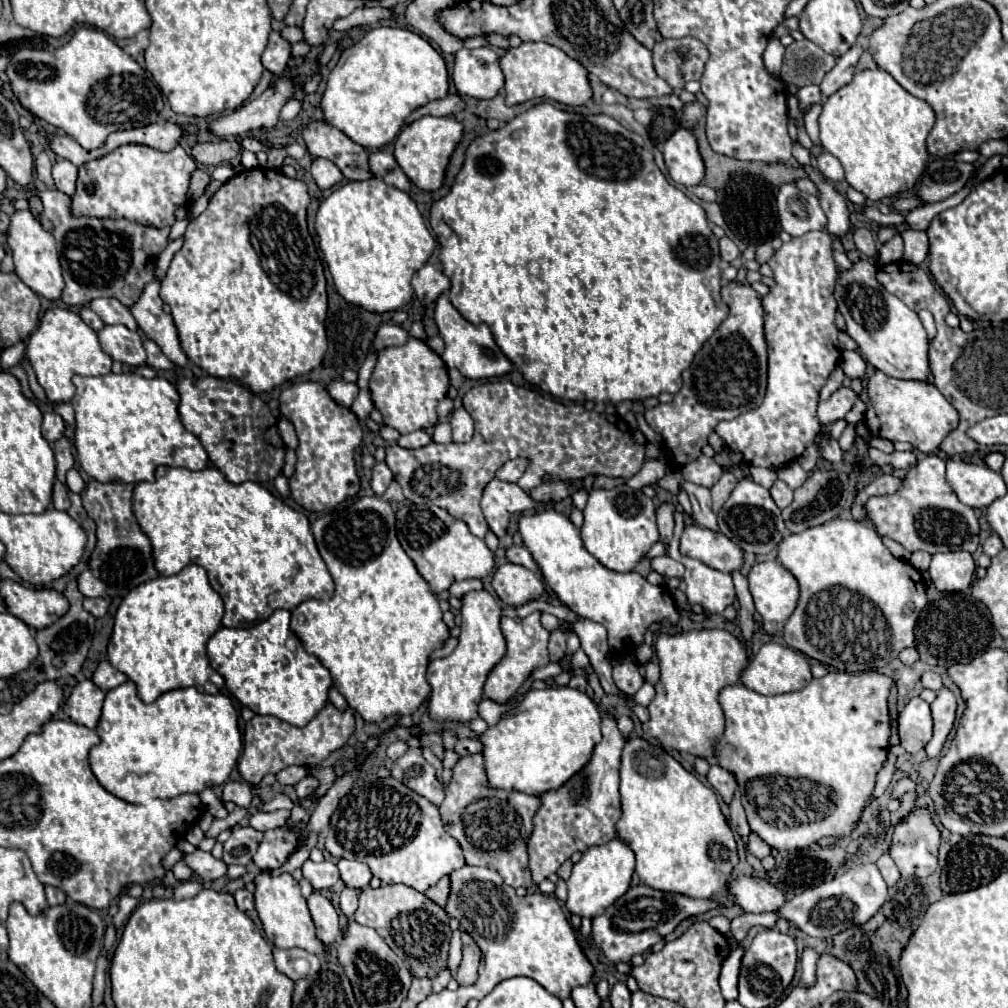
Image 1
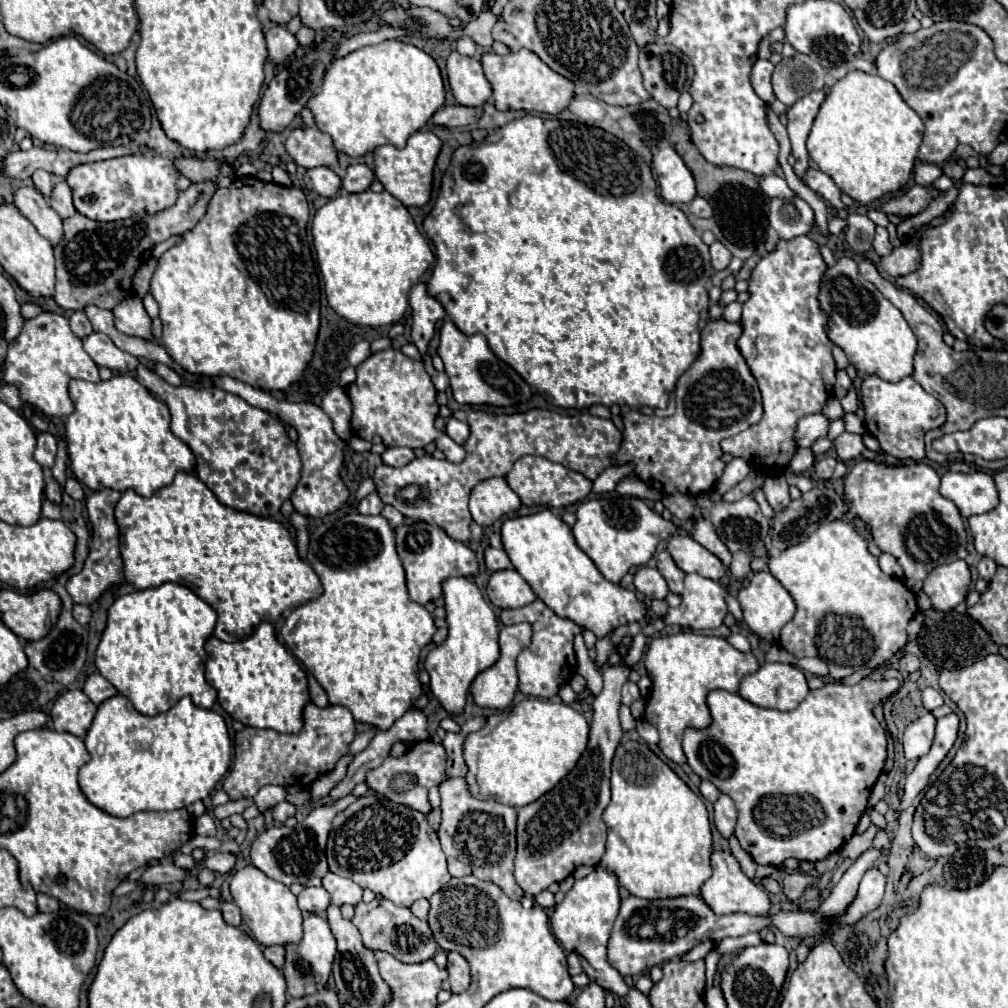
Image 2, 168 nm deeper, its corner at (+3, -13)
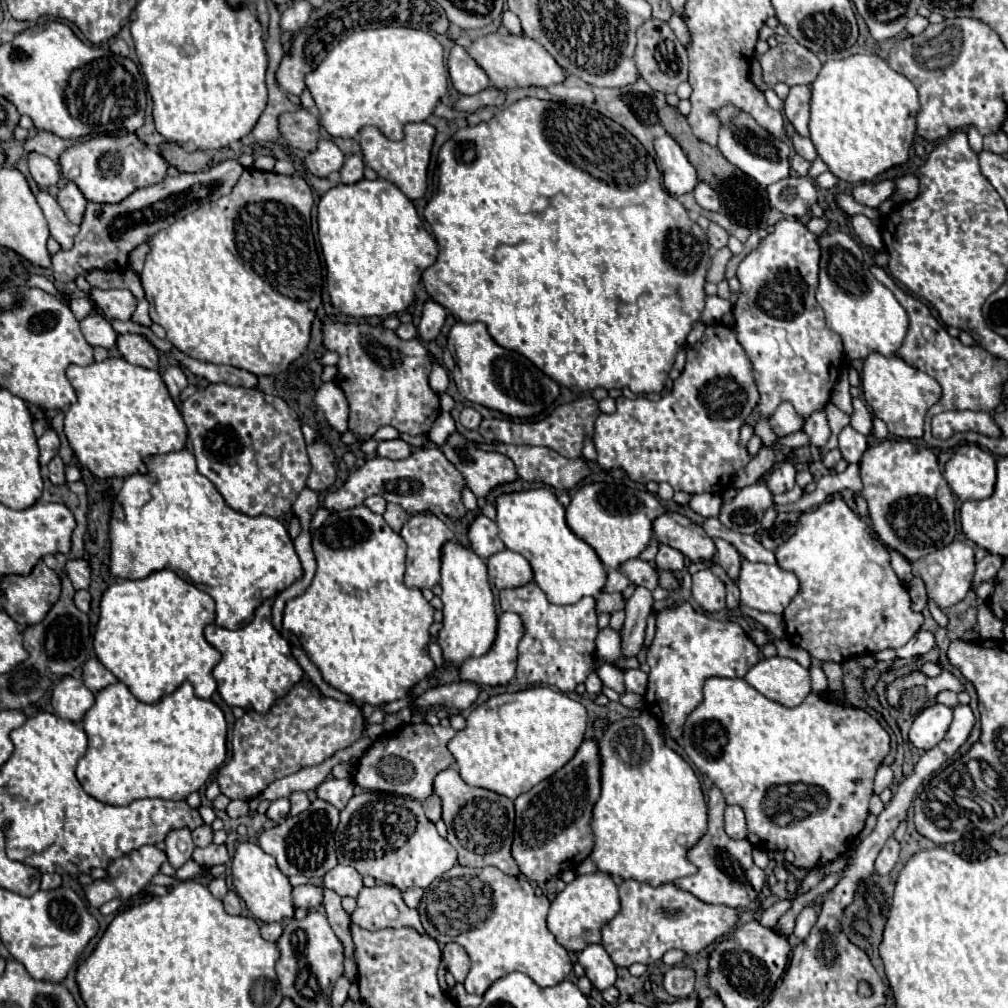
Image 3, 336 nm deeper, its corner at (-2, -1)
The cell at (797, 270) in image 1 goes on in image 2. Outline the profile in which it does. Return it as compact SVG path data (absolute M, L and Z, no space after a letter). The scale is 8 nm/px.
M799 236L793 240L779 240L775 250L763 256L749 276L749 288L747 288L749 300L743 304L743 314L739 320L743 334L737 340L737 348L759 384L763 398L763 418L757 424L749 426L745 432L725 438L721 442L721 448L727 454L751 460L765 476L779 474L785 470L789 458L795 452L793 430L797 420L801 416L821 412L823 404L833 394L837 364L831 354L833 344L827 338L827 316L817 300L819 284L825 268L827 264L819 254L819 246L811 238Z

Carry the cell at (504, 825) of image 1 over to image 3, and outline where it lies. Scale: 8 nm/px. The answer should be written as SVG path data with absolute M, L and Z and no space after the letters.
M454 766L434 778L434 792L442 798L442 818L448 826L448 842L458 852L458 864L474 868L496 866L508 876L520 876L510 852L514 836L514 802L510 798L486 788L468 786Z

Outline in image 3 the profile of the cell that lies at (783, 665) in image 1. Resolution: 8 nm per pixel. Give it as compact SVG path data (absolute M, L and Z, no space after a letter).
M762 658L748 670L744 680L766 698L782 706L798 706L810 692L810 672L792 658Z

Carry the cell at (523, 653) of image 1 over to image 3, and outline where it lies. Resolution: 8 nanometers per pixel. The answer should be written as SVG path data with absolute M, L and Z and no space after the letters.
M504 612L498 618L498 634L488 654L480 658L468 658L460 666L462 680L478 686L506 686L516 674L518 642L524 636L522 618L514 612Z

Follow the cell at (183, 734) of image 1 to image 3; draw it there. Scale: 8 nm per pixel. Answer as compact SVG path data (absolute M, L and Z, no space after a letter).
M118 682L118 684L112 684L110 688L104 688L102 692L96 694L96 702L94 706L86 712L84 720L82 720L82 726L84 726L84 732L88 736L88 750L84 754L84 758L78 762L76 766L76 776L82 784L82 788L94 796L96 800L104 802L104 804L114 804L114 806L126 806L134 800L140 800L140 798L162 798L162 800L184 800L188 794L192 792L198 792L206 782L208 778L212 776L212 772L216 772L224 760L226 760L226 732L228 732L228 726L226 726L226 720L224 720L224 712L212 702L212 700L204 700L204 698L198 698L196 694L192 694L192 684L190 682L184 682L174 694L170 696L164 696L162 700L154 702L154 704L144 704L140 702L136 696L132 696L132 692L128 690L126 684Z

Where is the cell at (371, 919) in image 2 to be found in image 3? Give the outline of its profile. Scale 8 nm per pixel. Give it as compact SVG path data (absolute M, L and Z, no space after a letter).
M380 884L374 888L362 888L358 894L358 908L352 912L352 922L366 930L380 928L414 928L418 934L426 936L420 914L414 908L408 908L402 900L402 892L394 886Z

